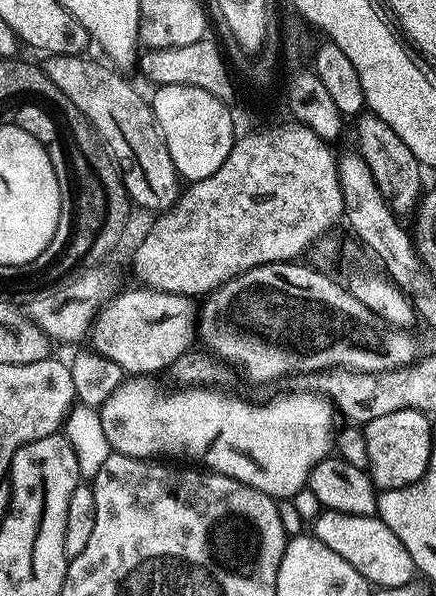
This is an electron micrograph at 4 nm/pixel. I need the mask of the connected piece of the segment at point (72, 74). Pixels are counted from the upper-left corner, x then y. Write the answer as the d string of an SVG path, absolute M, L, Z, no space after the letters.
M84 55L79 56L52 56L48 57L43 64L44 72L75 106L91 122L91 126L103 137L105 147L113 153L117 167L120 168L122 176L125 177L125 185L129 191L129 199L137 208L147 208L154 214L160 214L173 207L179 195L179 177L177 167L171 162L171 154L167 150L165 140L161 138L161 131L157 129L157 119L153 117L153 109L150 101L145 100L124 80L120 71L114 70L108 63L96 64L93 60L85 60Z

